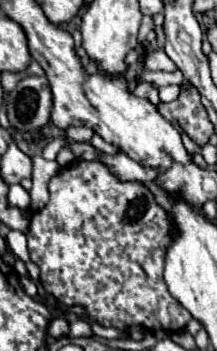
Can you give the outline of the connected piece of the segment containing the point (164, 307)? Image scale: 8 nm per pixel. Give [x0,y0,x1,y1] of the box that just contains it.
[27,159,191,331]

